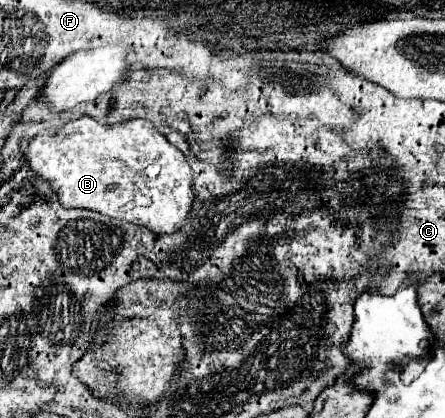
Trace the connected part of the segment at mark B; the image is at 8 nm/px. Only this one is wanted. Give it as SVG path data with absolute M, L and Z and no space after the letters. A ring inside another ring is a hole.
M83 115L79 117L77 121L69 121L59 133L51 135L51 133L43 133L39 137L35 137L31 143L29 143L29 151L27 151L27 161L33 169L35 175L47 179L51 183L51 187L55 189L57 197L59 197L59 203L63 207L79 207L79 209L91 209L91 211L99 211L103 215L109 215L109 217L115 217L115 219L123 219L123 221L129 221L129 223L135 223L135 225L143 225L143 227L149 227L151 231L155 233L173 233L175 229L183 227L185 225L185 219L187 219L187 213L193 205L193 191L191 191L191 183L193 183L193 171L185 159L185 155L173 147L163 135L157 133L155 125L147 119L131 119L131 121L125 121L125 123L119 123L119 125L113 125L113 127L103 127L99 125L95 119Z

